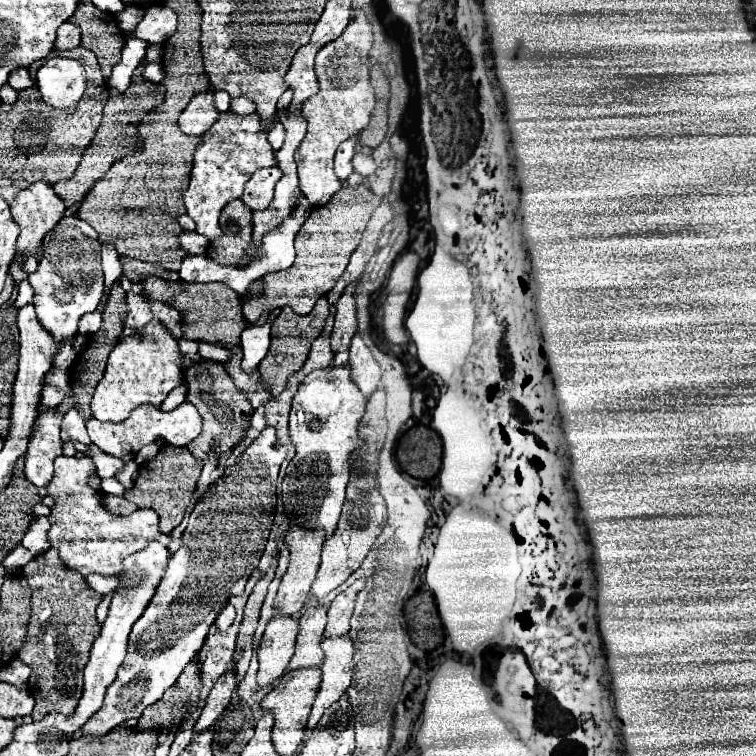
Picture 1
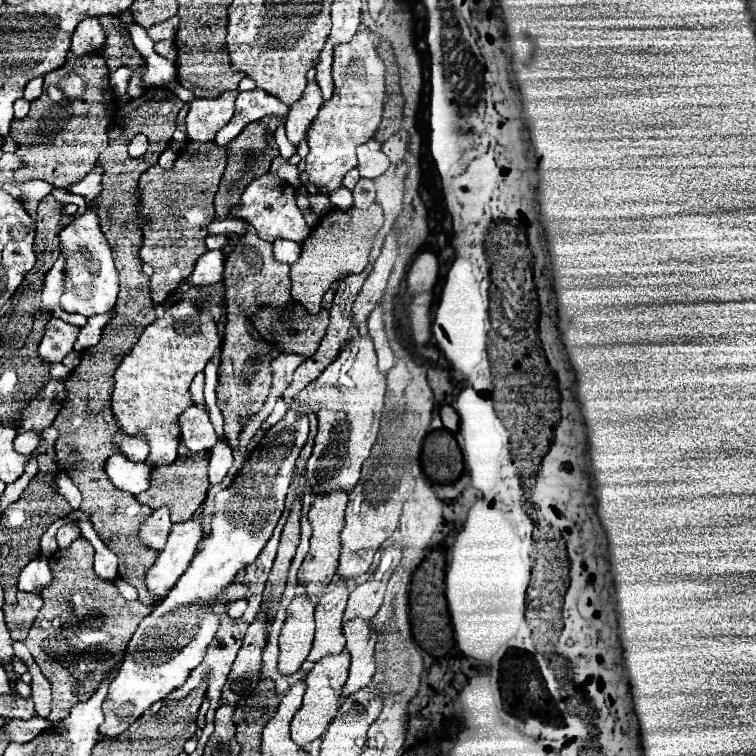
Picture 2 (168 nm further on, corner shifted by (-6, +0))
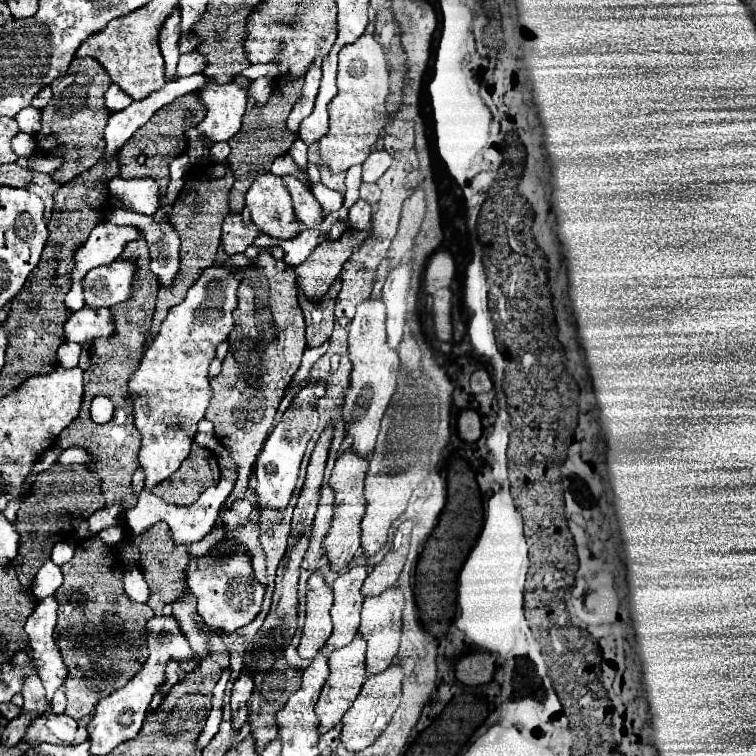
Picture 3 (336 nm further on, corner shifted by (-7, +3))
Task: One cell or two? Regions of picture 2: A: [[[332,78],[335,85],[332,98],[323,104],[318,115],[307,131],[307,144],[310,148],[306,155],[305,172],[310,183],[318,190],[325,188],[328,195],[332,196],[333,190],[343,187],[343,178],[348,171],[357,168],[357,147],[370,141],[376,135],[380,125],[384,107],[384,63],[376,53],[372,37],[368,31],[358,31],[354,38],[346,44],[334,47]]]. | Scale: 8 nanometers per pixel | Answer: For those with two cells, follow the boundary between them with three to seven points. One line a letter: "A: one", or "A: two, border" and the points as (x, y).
A: one

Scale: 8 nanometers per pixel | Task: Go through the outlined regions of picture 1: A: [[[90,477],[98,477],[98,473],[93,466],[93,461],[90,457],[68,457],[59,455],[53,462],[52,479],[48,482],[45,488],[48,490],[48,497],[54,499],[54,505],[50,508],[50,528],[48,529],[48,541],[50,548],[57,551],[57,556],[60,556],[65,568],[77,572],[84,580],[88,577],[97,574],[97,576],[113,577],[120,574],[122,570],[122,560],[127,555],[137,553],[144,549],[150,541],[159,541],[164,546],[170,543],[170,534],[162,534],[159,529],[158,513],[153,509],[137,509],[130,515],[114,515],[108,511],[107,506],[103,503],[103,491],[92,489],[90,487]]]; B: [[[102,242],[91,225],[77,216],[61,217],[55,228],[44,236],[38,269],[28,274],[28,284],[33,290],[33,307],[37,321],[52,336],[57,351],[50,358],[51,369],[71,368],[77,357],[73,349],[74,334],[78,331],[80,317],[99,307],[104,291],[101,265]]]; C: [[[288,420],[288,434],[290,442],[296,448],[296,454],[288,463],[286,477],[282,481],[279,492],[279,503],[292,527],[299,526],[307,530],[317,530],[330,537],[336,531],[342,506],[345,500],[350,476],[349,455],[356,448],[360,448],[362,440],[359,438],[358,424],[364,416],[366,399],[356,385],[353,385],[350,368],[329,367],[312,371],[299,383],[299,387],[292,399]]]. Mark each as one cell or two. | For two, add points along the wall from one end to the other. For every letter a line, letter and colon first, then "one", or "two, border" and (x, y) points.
A: one
B: one
C: one

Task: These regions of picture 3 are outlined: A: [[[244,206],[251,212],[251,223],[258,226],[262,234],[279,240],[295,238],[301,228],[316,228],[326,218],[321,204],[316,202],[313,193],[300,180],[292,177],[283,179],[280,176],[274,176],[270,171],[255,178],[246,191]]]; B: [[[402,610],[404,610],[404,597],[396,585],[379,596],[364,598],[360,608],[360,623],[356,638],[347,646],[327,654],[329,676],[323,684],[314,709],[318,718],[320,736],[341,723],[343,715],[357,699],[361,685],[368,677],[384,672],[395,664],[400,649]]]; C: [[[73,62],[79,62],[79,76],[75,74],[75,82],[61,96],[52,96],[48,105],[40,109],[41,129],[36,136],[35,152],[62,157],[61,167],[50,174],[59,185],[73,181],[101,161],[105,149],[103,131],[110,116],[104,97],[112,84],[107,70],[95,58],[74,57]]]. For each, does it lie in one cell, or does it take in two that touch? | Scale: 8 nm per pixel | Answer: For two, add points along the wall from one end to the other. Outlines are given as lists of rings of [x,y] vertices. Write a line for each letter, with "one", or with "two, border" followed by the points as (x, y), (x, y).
A: two, border (284, 179), (283, 181), (290, 194), (294, 215), (301, 227)
B: two, border (357, 635), (365, 642), (364, 670), (368, 676)
C: one

